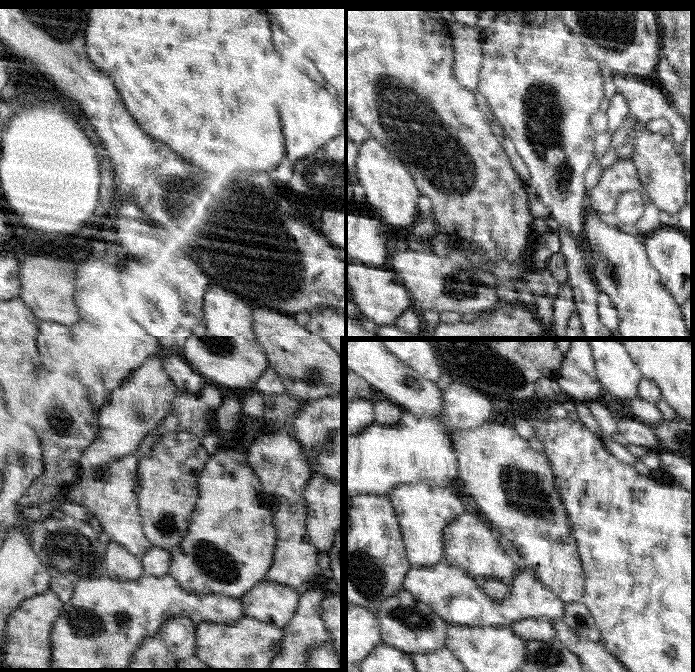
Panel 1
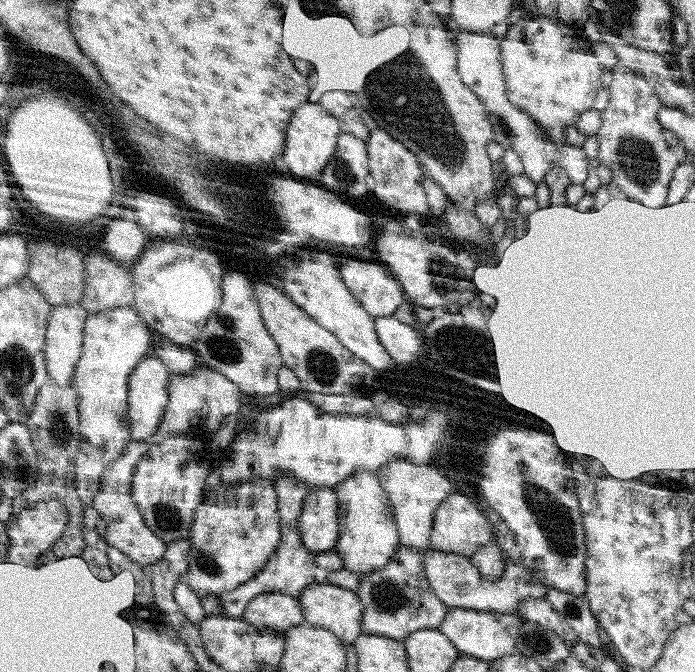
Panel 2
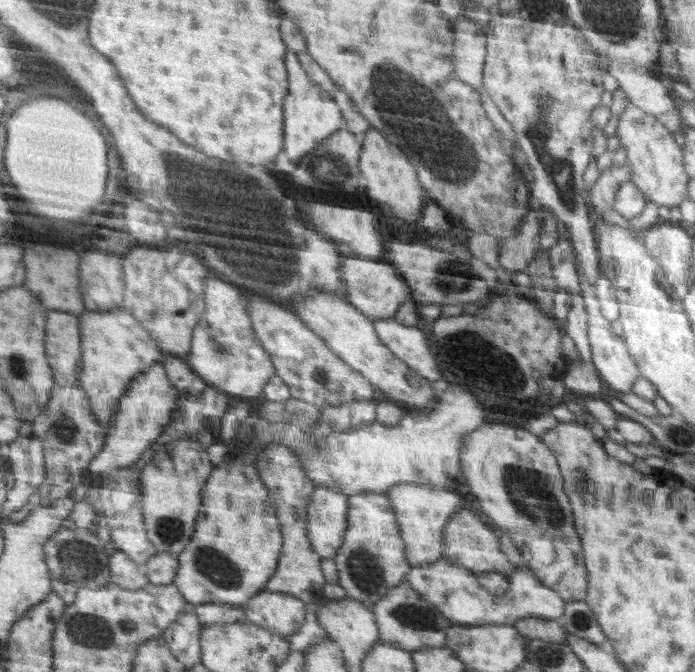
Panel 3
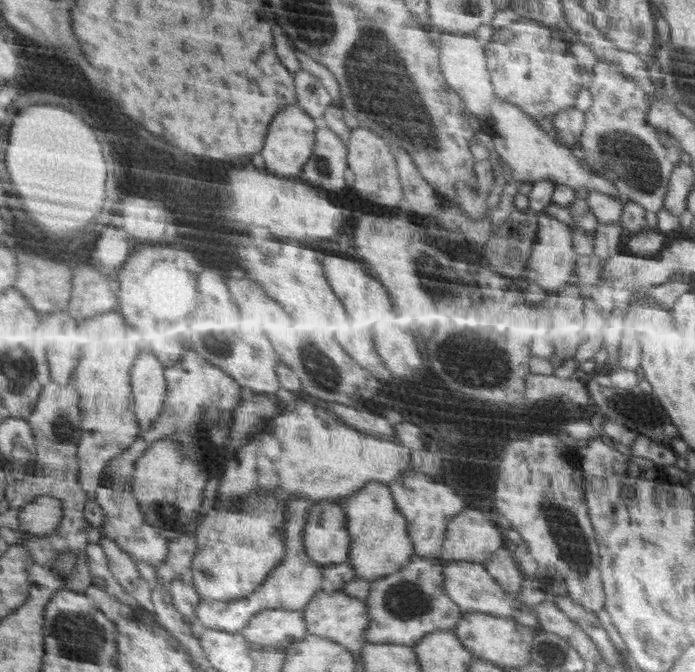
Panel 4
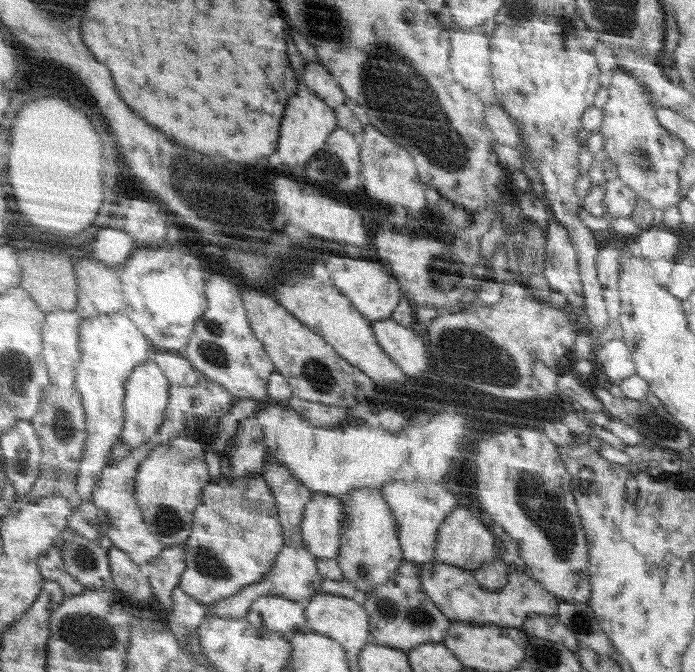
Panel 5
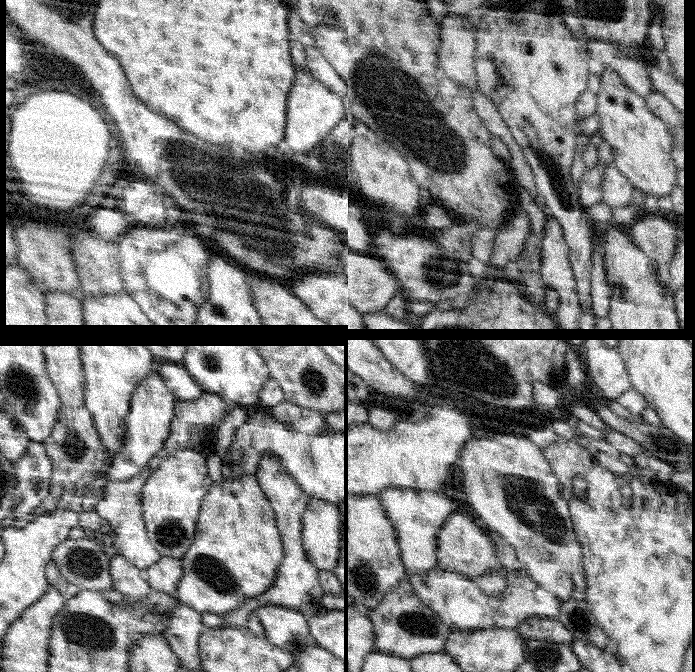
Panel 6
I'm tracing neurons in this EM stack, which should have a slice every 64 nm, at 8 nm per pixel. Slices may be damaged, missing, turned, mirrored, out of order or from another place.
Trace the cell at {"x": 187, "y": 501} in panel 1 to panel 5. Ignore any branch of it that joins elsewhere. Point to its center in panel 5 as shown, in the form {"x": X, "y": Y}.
{"x": 169, "y": 486}

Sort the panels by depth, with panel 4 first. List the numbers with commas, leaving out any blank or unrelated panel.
4, 2, 5, 6, 3, 1

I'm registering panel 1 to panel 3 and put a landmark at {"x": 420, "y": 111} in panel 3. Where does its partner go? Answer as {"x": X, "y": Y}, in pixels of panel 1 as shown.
{"x": 418, "y": 117}

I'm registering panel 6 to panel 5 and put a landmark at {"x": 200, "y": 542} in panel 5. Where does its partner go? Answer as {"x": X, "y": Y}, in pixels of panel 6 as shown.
{"x": 201, "y": 550}

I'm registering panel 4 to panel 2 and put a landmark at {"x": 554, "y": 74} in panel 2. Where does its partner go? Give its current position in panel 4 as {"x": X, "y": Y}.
{"x": 536, "y": 75}

